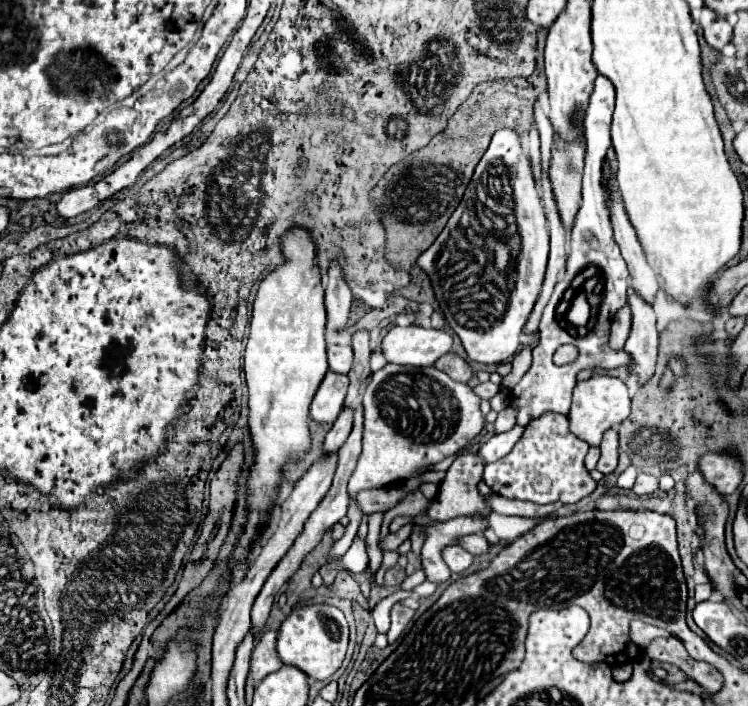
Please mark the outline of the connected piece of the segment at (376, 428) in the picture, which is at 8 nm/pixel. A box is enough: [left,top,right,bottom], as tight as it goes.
[348,364,484,494]

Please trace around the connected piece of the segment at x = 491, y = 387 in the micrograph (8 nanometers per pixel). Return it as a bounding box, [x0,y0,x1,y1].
[474,382,500,400]

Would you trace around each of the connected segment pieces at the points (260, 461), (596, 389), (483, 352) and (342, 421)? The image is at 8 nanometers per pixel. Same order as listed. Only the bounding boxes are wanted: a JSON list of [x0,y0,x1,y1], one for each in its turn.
[[228,230,328,584],[568,374,630,446],[418,126,550,364],[324,406,352,452]]

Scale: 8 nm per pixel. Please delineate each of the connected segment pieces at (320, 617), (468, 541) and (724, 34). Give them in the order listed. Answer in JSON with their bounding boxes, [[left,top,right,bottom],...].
[[278,604,348,680],[458,534,488,554],[704,18,732,52]]

